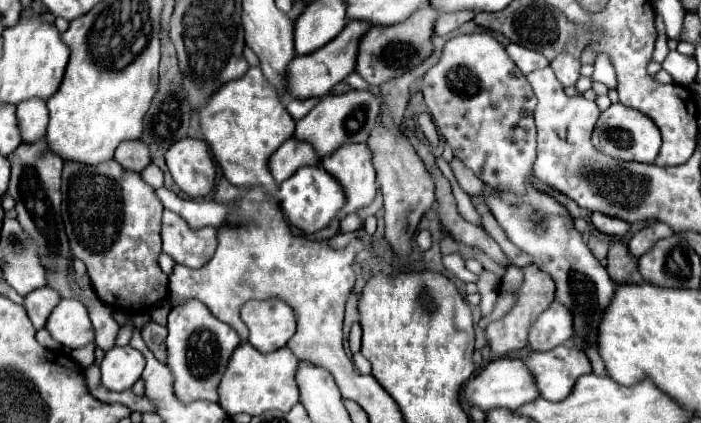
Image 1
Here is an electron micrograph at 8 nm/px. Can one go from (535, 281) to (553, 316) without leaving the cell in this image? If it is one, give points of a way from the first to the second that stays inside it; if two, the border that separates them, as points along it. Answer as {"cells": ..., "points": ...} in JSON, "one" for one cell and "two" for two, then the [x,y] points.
{"cells":"two","points":[[528,347],[530,327],[548,309],[555,298]]}

